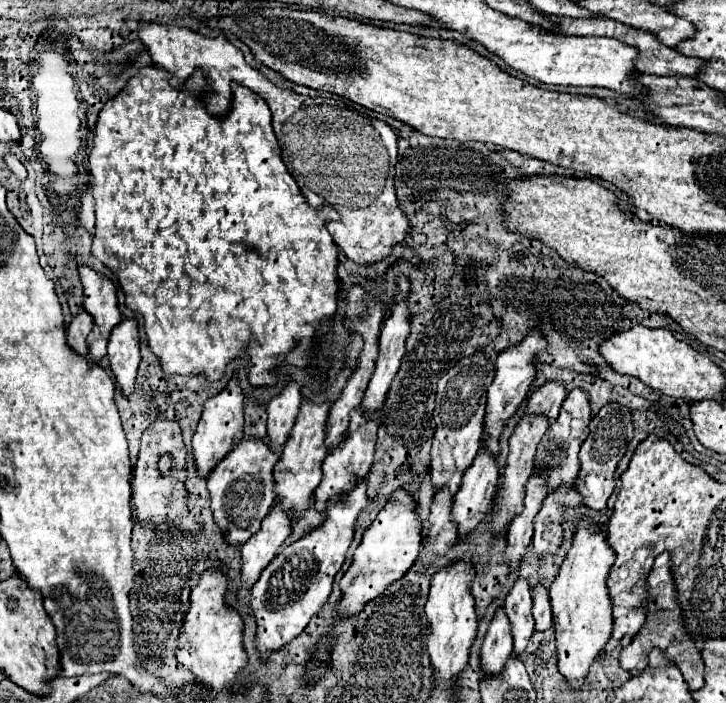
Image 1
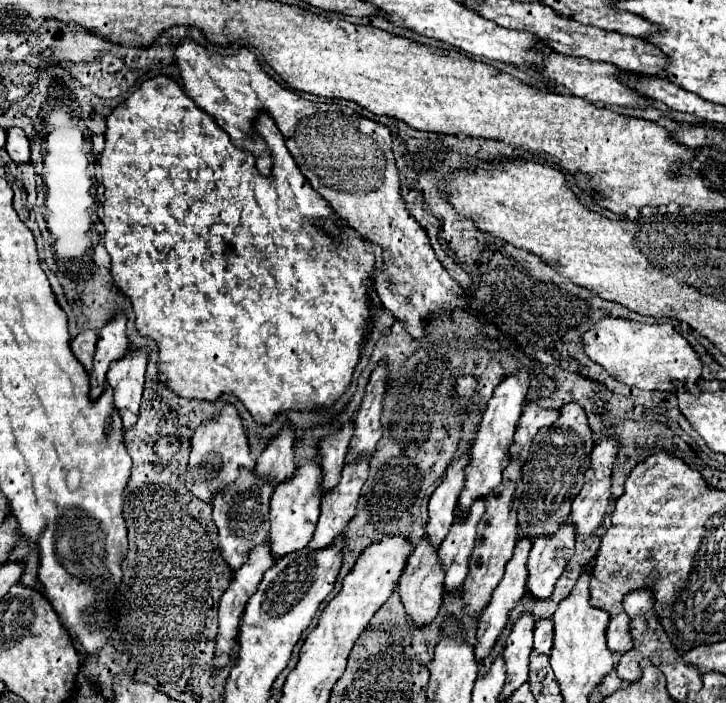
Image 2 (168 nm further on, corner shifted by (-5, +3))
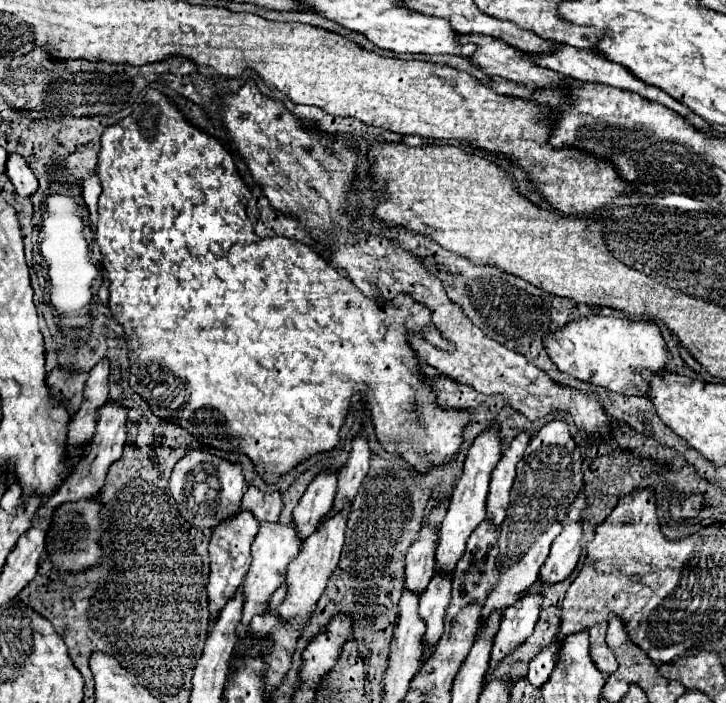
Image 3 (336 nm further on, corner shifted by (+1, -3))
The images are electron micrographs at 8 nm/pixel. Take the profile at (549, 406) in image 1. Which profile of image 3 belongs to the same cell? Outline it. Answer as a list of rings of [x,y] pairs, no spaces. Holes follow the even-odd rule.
[[[520,432],[510,448],[502,454],[500,462],[496,464],[492,478],[490,478],[490,488],[488,488],[488,498],[486,498],[486,518],[500,528],[500,524],[506,518],[506,508],[510,500],[510,488],[516,476],[516,464],[520,462],[526,446],[530,442],[530,436],[526,432]]]

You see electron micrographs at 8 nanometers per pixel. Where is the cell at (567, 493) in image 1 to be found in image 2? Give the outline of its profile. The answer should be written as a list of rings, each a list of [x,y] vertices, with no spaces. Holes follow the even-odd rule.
[[[566,520],[558,526],[558,532],[552,538],[536,538],[528,558],[528,582],[526,588],[536,598],[548,598],[552,594],[556,578],[564,572],[564,566],[574,554],[576,526],[572,520]]]

